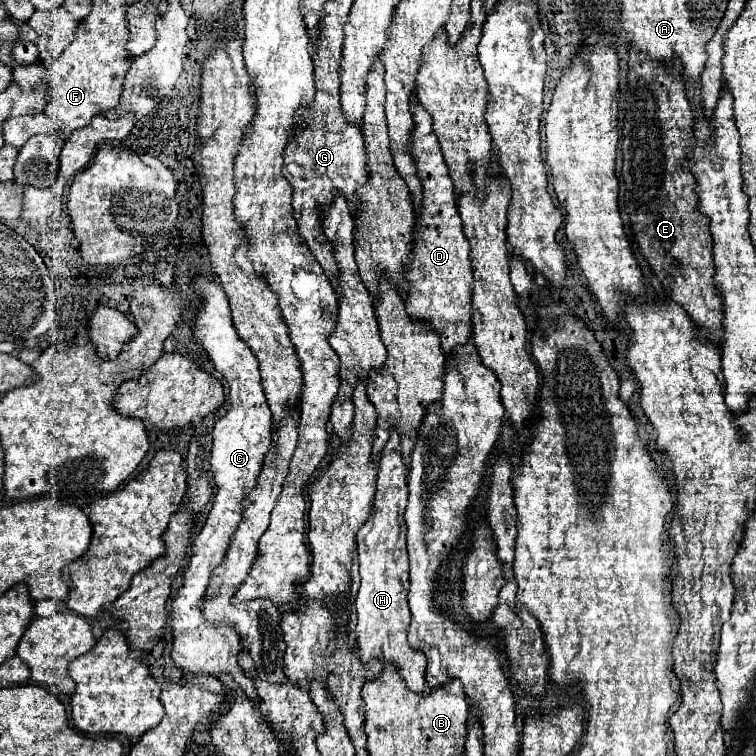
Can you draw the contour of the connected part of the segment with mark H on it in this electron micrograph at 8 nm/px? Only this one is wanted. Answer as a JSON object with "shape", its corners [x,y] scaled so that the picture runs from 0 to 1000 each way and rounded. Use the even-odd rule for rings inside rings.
{"shape":[[[520,569],[515,585],[501,603],[499,653],[485,690],[472,704],[475,762],[478,775],[470,791],[472,807],[472,865],[478,876],[499,870],[509,878],[522,878],[538,910],[557,918],[562,910],[562,868],[549,862],[538,849],[544,810],[538,799],[541,783],[541,741],[536,722],[536,669],[538,669],[538,619],[530,608],[528,574]]]}

